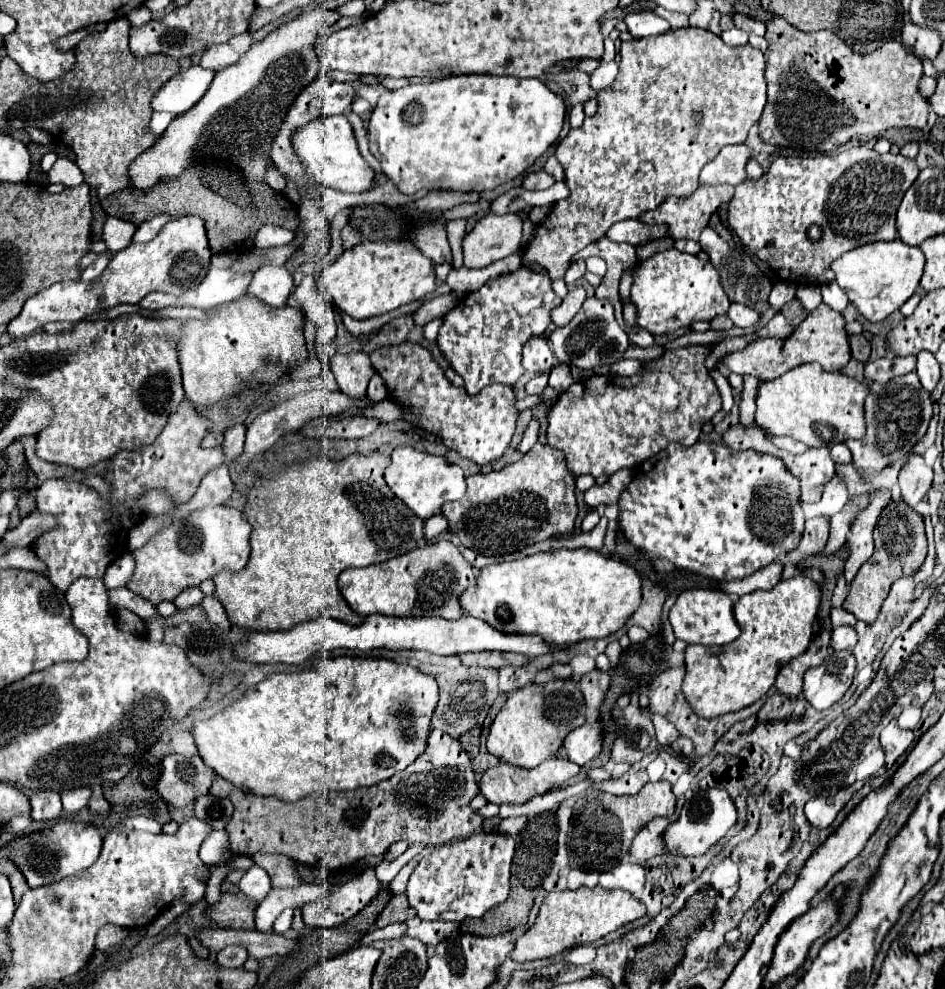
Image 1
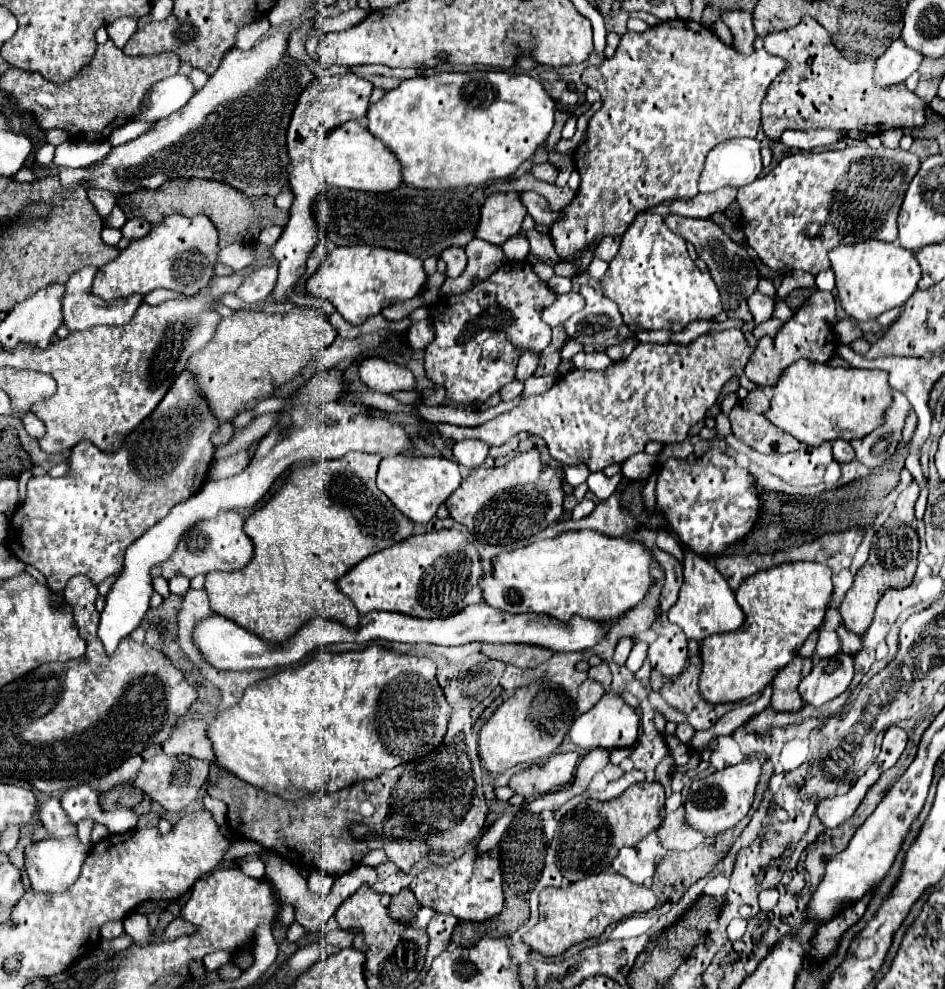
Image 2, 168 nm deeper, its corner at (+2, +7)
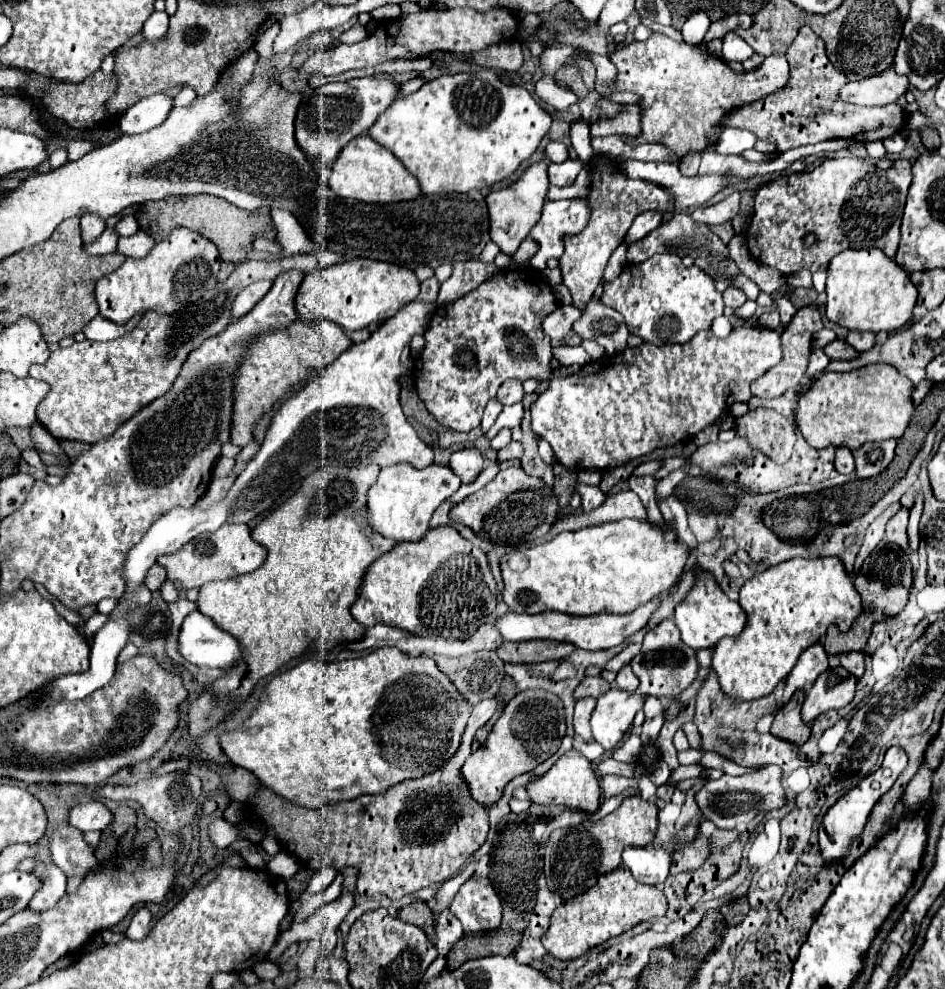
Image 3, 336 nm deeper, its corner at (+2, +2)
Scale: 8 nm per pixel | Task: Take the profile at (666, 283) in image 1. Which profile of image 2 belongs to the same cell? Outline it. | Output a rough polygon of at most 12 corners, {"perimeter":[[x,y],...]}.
{"perimeter":[[657,212],[601,278],[627,326],[681,332],[723,310]]}

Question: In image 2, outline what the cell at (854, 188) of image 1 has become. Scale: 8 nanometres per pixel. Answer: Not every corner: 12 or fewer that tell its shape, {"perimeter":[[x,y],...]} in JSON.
{"perimeter":[[799,152],[739,188],[771,270],[893,242],[919,158]]}

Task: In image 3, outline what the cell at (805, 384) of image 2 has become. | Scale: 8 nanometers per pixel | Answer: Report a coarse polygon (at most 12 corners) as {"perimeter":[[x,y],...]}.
{"perimeter":[[891,365],[825,371],[797,399],[815,449],[899,439],[911,381]]}

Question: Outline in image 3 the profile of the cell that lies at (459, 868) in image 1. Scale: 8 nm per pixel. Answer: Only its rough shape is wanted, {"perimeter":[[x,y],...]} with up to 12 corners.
{"perimeter":[[487,877],[469,879],[449,911],[469,933],[501,923]]}

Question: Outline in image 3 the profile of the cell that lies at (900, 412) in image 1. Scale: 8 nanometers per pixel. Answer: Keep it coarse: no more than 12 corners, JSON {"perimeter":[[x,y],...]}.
{"perimeter":[[897,439],[865,443],[853,451],[855,473],[879,475],[891,463]]}

